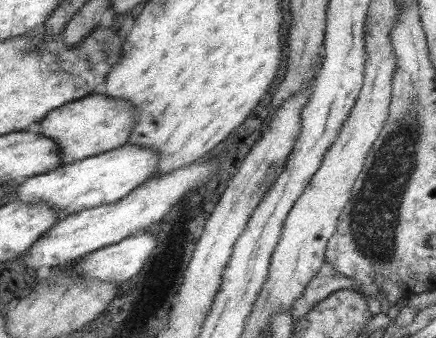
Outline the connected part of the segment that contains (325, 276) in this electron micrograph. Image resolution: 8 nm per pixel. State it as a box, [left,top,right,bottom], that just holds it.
[291,262,354,322]

